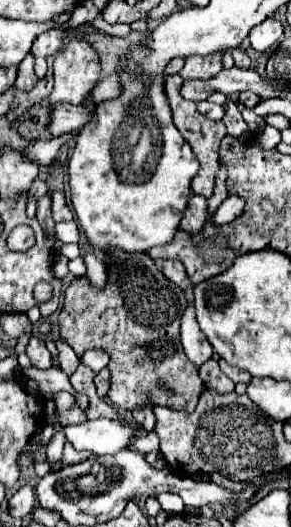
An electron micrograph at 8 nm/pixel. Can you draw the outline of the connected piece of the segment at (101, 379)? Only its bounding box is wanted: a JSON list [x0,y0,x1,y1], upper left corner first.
[95,367,110,398]

